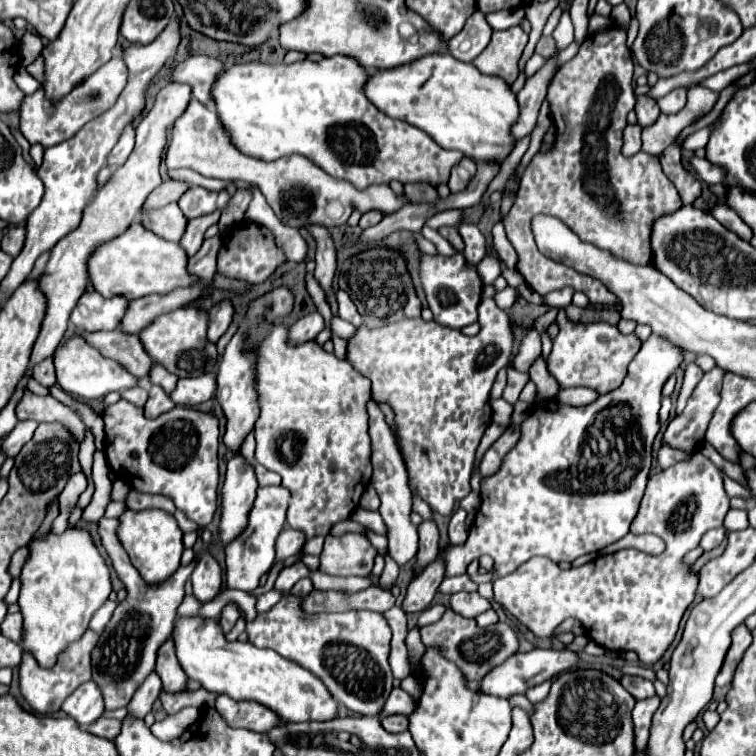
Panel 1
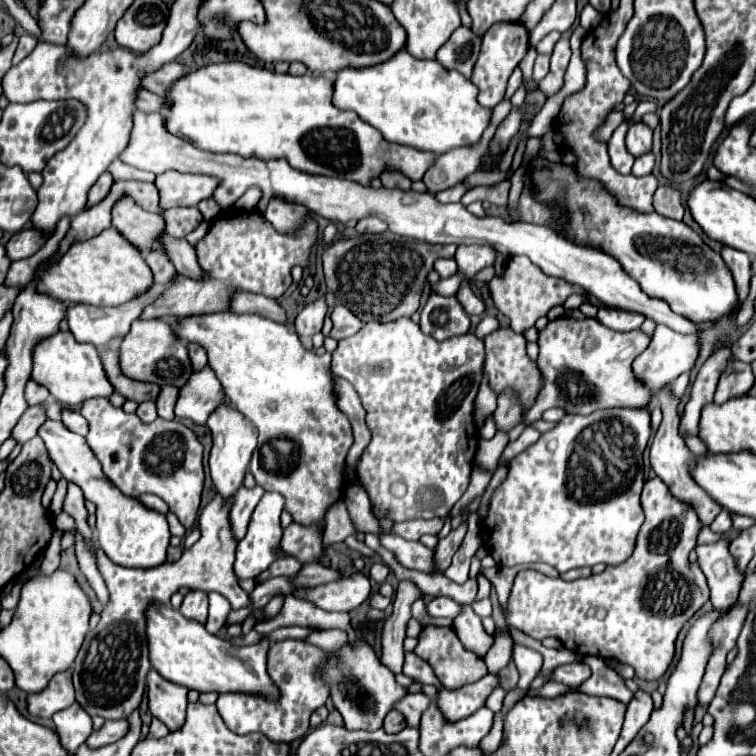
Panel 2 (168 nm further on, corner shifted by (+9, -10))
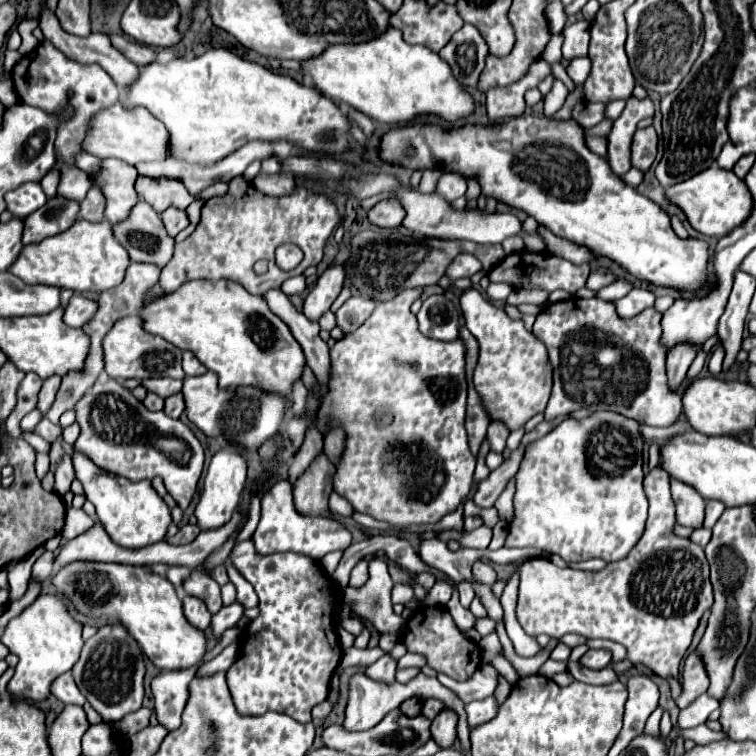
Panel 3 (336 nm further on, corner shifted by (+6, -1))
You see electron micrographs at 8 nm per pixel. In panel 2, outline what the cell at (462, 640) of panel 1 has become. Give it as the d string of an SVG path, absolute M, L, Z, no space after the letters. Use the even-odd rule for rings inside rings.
M426 625L422 629L422 633L418 635L418 645L416 645L414 653L430 663L430 667L434 669L434 673L436 673L436 677L442 683L444 689L458 689L458 687L470 685L470 683L482 679L488 673L486 665L484 665L484 659L478 657L476 653L464 649L464 645L460 643L458 635L452 629L448 629L448 627Z

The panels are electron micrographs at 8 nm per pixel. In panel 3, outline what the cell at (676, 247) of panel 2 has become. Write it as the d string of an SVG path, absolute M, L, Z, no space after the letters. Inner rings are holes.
M519 116L519 118L511 118L509 122L505 124L497 124L497 126L461 126L459 130L451 130L451 132L443 132L439 126L435 124L429 124L429 126L421 126L421 124L409 124L409 126L395 126L389 134L383 136L383 142L381 142L381 156L387 160L387 162L397 162L397 164L403 164L403 166L409 166L409 168L431 168L431 166L437 166L437 164L445 164L449 170L457 172L457 174L463 174L465 178L467 176L477 176L479 178L479 184L481 184L481 190L485 196L495 196L497 200L509 204L511 208L519 208L523 212L527 212L529 216L533 216L539 224L547 226L553 234L561 236L561 238L569 238L571 242L577 242L577 244L583 244L583 246L589 246L597 256L605 256L605 258L611 258L613 262L617 262L621 268L625 268L629 274L633 274L635 278L639 280L647 280L655 286L665 286L665 288L675 288L679 292L697 292L705 282L707 282L707 268L709 268L709 244L701 238L679 238L675 234L675 230L671 228L671 220L669 220L669 214L659 208L659 204L655 204L653 200L641 196L635 188L627 186L617 174L613 174L609 162L593 152L587 150L585 146L585 136L583 136L583 128L575 122L575 120L569 120L569 122L553 122L553 120L547 120L547 118L535 118L535 116Z

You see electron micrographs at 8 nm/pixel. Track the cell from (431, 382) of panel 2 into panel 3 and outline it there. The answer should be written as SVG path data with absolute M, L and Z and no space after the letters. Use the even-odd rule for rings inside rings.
M420 289L403 290L393 300L379 304L355 332L349 332L341 340L337 340L337 344L331 348L331 390L325 396L323 408L319 408L321 432L325 430L327 420L341 424L347 432L347 448L341 464L337 466L337 474L333 476L333 490L347 498L357 512L397 526L437 522L445 514L453 512L469 494L477 462L477 458L469 450L465 432L467 348L459 338L453 342L441 342L427 338L417 330L417 318L409 308L420 297ZM407 444L419 444L419 456L433 460L443 472L441 486L427 502L421 500L415 492L409 492L409 488L415 484L415 478L421 474L421 468L417 466L417 462L413 462L411 456L407 456ZM393 454L399 454L399 462L393 462Z

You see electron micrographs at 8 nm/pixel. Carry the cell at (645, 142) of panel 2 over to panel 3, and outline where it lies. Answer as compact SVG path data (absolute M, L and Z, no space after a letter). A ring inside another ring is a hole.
M647 126L643 130L637 130L633 134L633 144L631 144L631 164L637 166L639 170L647 172L655 160L655 154L657 154L657 132L655 132L655 128Z

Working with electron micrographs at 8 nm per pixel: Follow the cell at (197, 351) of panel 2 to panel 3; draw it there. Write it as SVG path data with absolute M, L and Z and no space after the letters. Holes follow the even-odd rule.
M189 350L183 352L183 370L187 376L201 376L207 372L207 368L197 360L197 356Z

